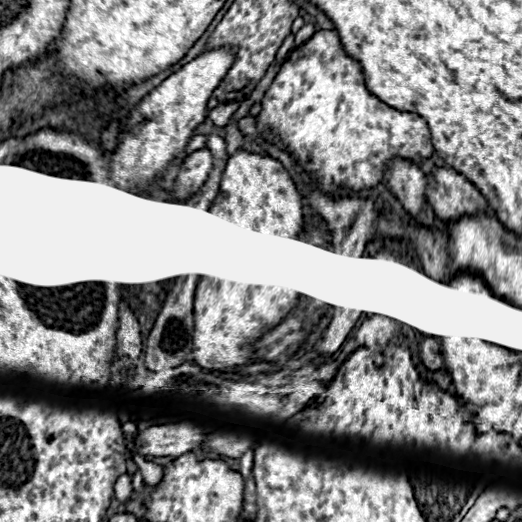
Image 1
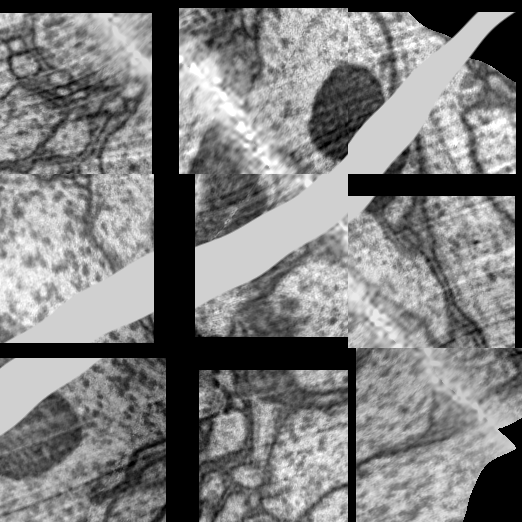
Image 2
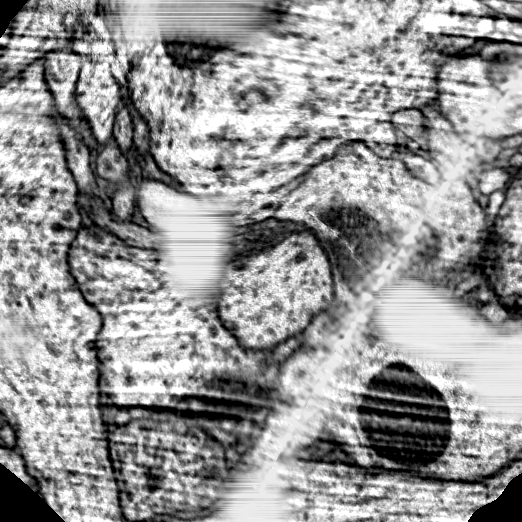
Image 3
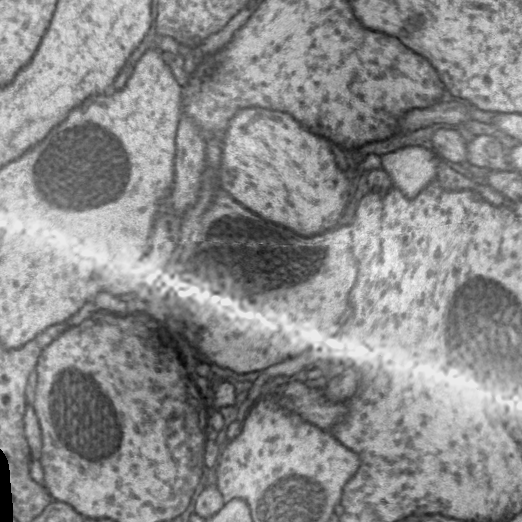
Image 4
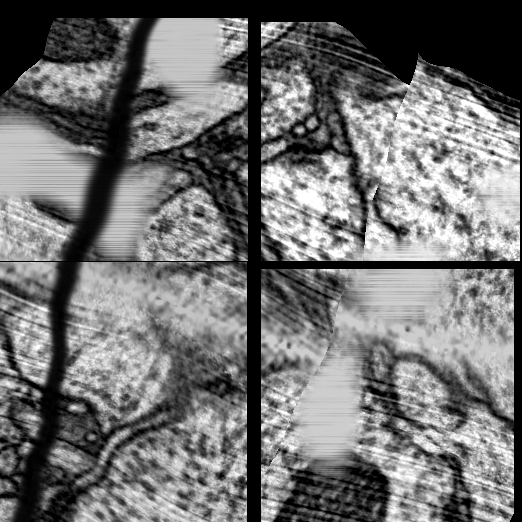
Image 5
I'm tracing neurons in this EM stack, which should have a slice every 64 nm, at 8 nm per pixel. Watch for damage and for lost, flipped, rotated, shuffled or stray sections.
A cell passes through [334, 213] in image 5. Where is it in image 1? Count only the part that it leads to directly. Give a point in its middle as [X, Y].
[318, 100]

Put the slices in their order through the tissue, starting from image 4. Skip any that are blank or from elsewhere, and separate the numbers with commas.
4, 3, 2, 1, 5

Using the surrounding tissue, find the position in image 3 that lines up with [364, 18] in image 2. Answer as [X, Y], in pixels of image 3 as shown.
[493, 459]

